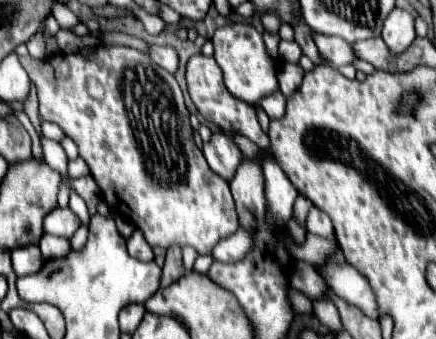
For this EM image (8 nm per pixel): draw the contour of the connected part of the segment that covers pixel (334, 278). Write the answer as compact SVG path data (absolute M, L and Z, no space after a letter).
M325 264L321 268L321 276L337 296L347 300L349 304L360 307L370 318L378 317L375 294L365 276L357 272L357 268L353 268L351 264L341 264L341 266Z

